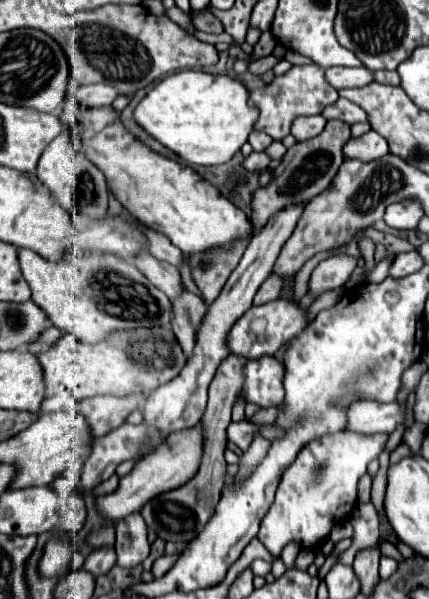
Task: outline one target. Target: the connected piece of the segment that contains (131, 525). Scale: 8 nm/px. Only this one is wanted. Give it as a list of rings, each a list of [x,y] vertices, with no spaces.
[[[141,513],[127,515],[117,521],[117,565],[125,569],[133,569],[143,563],[149,555],[149,541],[147,541],[147,527]]]

